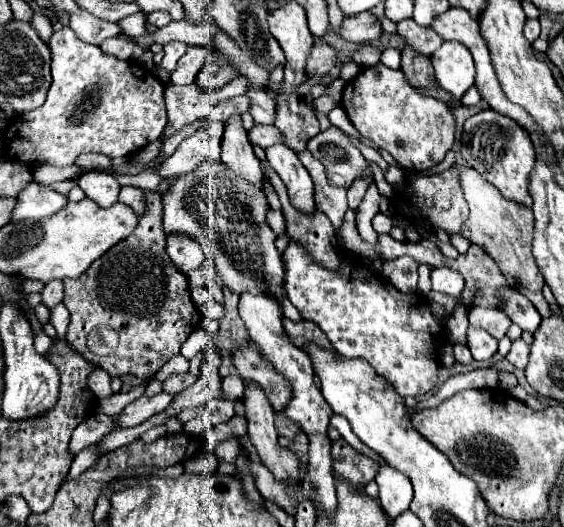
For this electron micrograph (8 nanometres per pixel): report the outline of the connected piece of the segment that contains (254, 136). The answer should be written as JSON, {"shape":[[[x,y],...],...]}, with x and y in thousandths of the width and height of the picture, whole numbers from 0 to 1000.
{"shape":[[[452,237],[452,241],[441,249],[441,260],[445,260],[445,271],[449,271],[449,275],[459,275],[463,283],[470,283],[473,275],[505,271],[502,252],[498,252],[488,237]]]}

